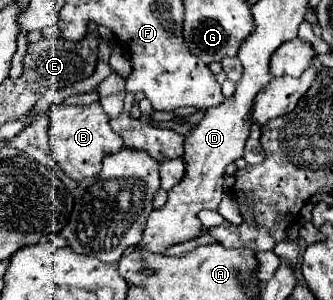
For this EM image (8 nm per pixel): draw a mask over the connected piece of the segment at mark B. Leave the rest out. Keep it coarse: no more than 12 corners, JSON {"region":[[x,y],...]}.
{"region":[[99,102],[49,110],[51,156],[75,182],[123,146]]}

